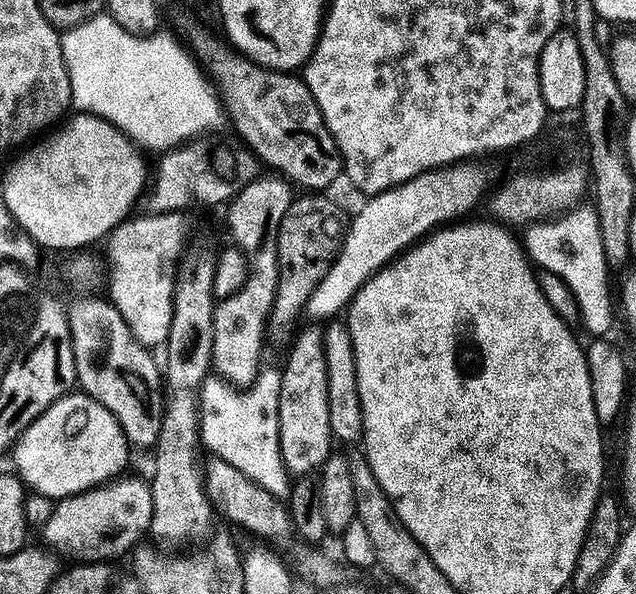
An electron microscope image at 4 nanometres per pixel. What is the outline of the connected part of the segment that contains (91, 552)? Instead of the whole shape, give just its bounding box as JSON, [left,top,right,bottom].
[42,476,154,562]

